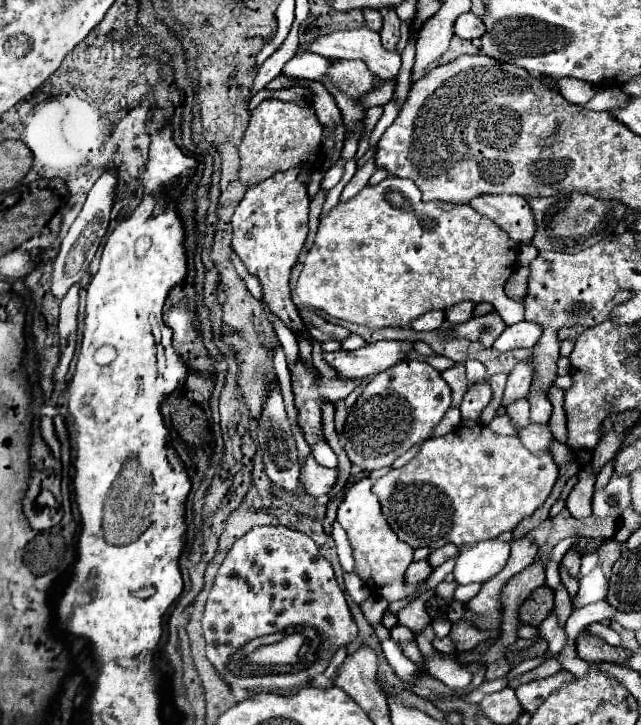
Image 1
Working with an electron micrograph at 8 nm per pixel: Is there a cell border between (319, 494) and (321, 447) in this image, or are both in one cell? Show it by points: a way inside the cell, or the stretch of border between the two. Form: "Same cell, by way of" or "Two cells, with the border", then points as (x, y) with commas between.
Two cells, with the border (311, 455), (315, 458), (315, 461), (319, 463), (319, 465), (328, 468), (337, 468)

